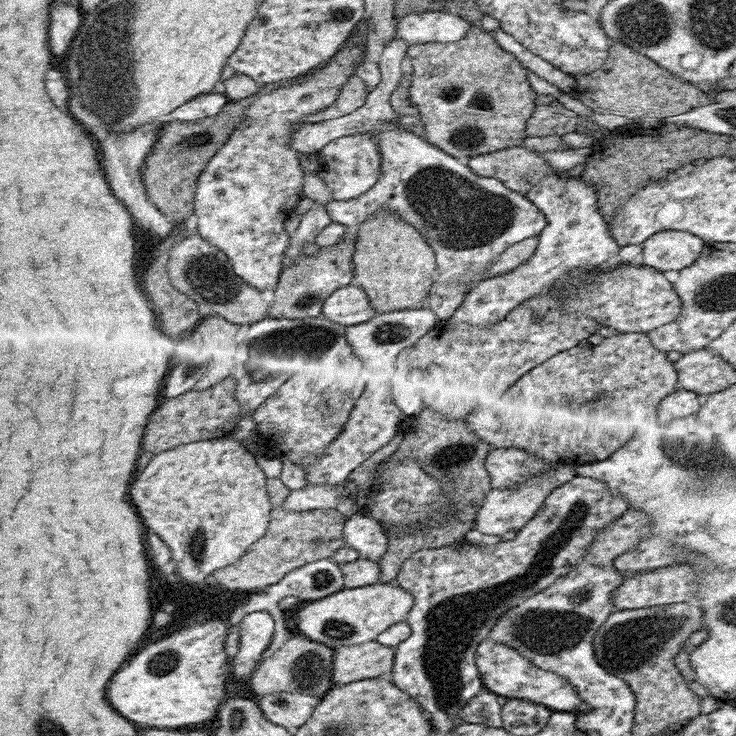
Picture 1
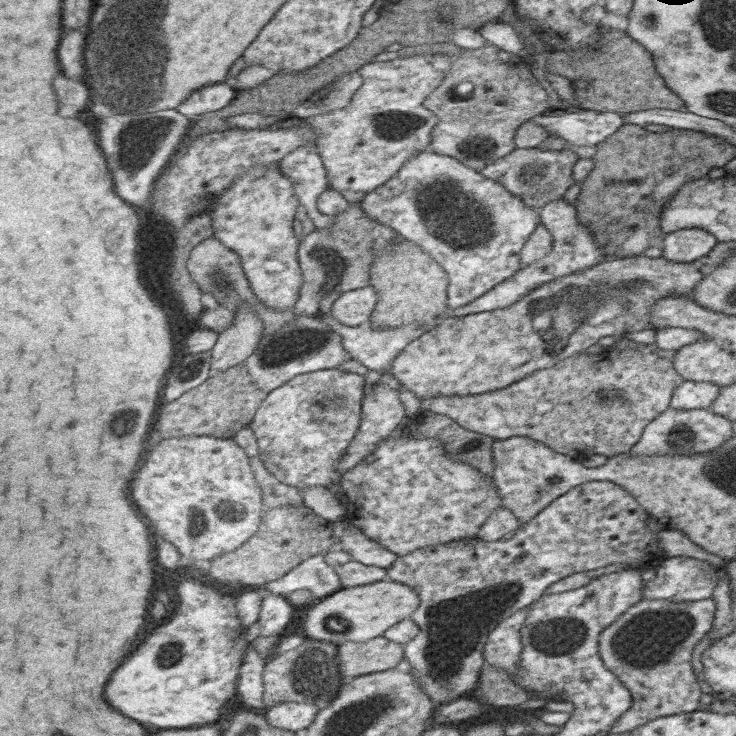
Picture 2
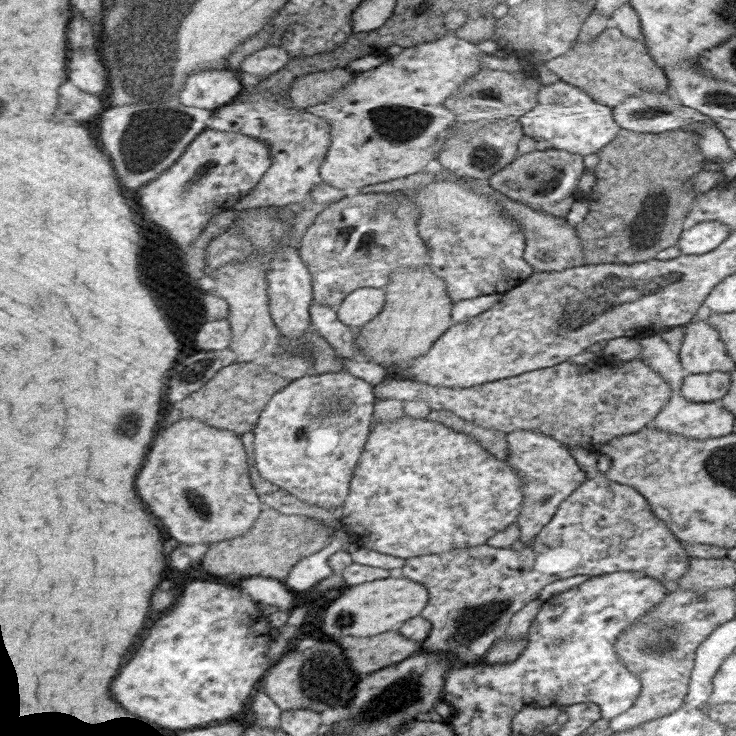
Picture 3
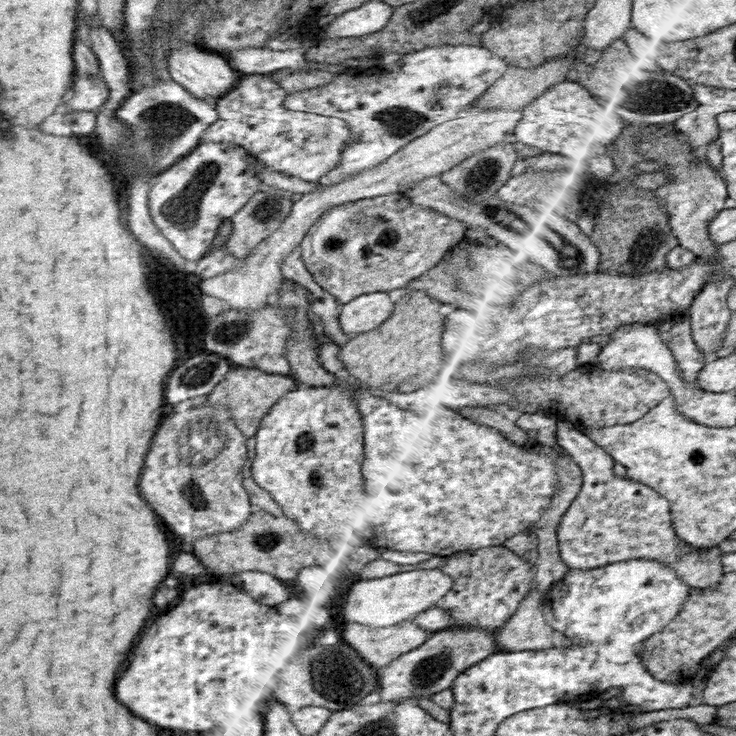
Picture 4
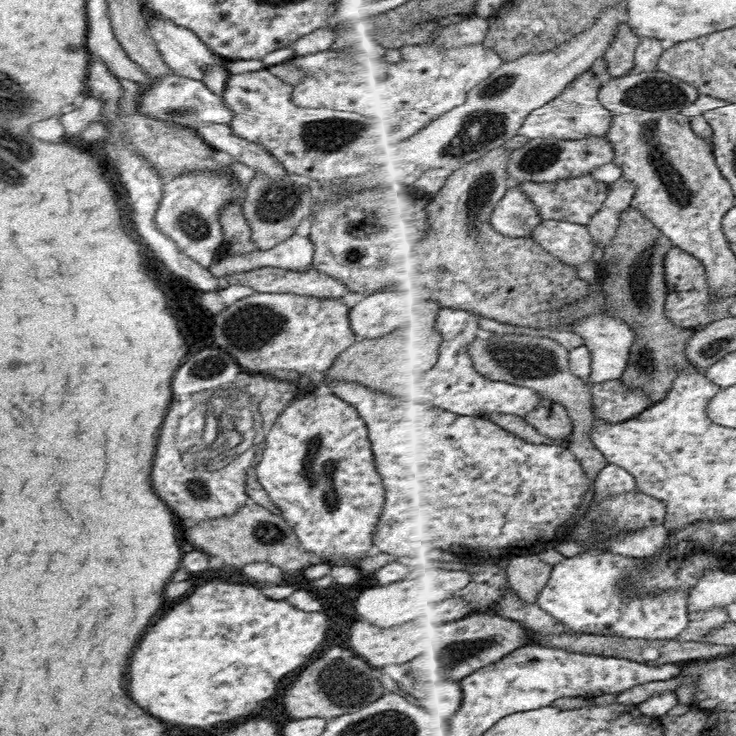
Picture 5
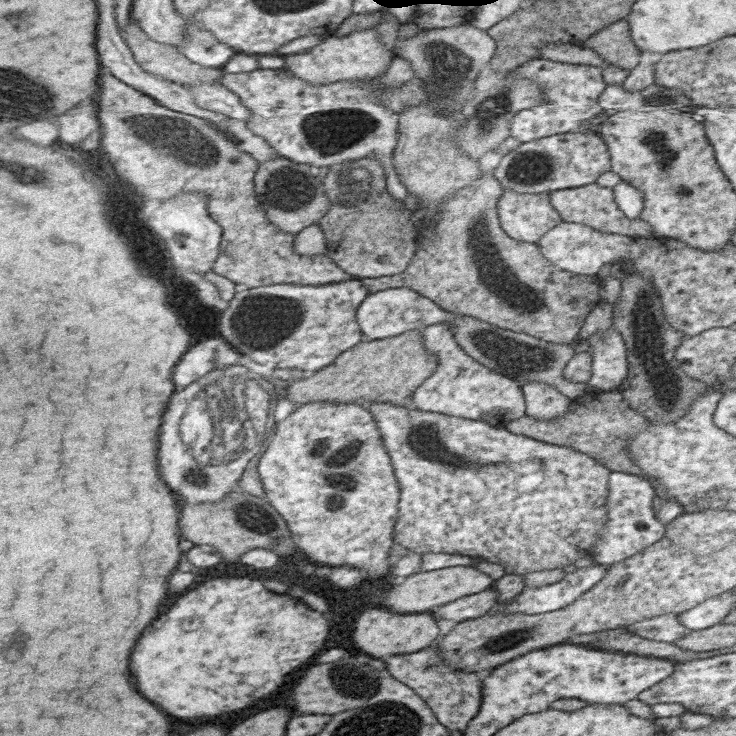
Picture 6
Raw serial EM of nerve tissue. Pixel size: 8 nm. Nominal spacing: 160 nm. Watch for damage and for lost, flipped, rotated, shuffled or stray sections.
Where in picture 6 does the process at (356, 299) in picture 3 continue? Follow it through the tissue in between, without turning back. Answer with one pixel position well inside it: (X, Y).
(385, 314)

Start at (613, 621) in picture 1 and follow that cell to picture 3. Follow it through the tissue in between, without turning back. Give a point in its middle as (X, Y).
(661, 649)

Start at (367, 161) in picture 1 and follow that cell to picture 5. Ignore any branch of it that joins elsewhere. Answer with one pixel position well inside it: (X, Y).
(429, 80)

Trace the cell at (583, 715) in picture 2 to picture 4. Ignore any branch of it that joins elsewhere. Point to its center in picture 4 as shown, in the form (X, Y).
(608, 611)

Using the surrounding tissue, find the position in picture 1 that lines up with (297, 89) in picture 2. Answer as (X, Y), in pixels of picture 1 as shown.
(292, 89)

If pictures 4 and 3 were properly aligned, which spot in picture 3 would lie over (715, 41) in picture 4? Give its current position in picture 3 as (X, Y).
(712, 46)

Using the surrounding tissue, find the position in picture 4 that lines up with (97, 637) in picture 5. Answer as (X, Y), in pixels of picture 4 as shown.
(93, 638)

